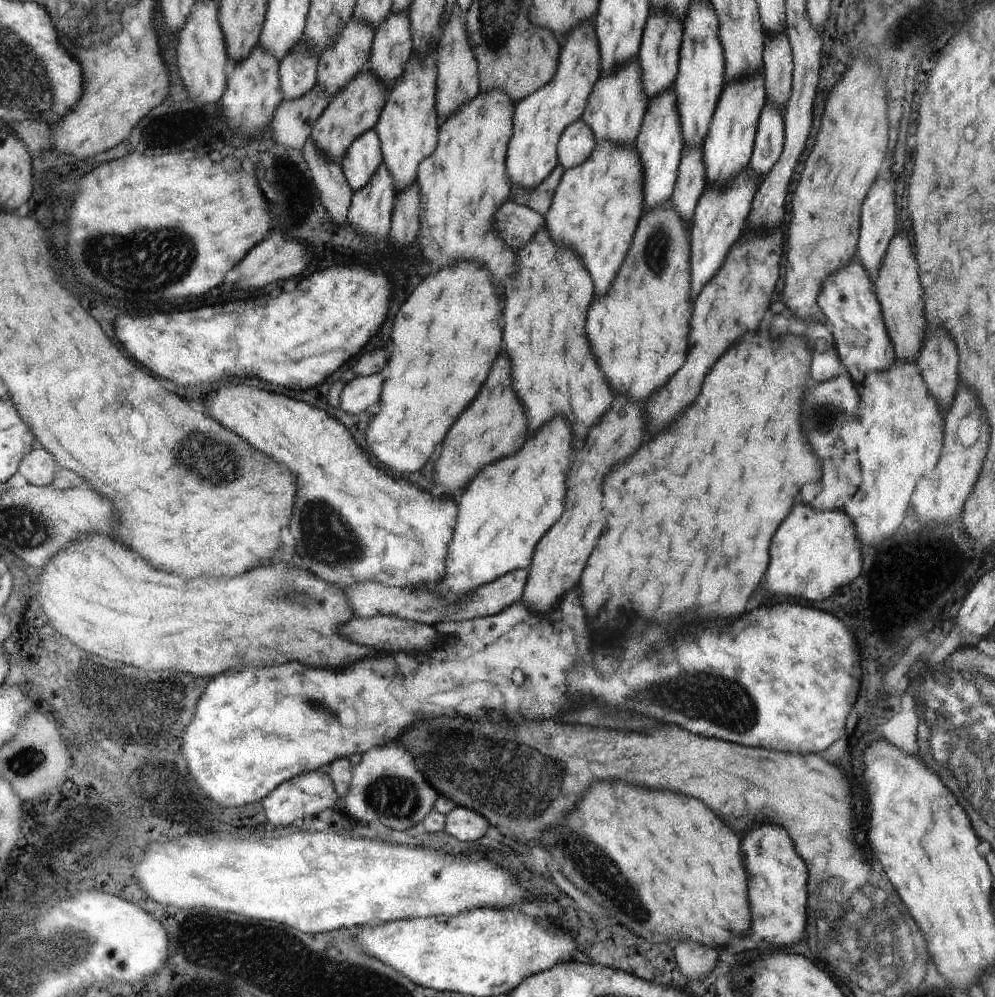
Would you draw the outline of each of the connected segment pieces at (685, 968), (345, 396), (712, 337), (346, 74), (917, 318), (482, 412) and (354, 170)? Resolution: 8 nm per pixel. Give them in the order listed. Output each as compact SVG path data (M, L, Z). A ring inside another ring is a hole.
M690 940L680 942L674 952L680 972L692 980L706 976L716 966L718 960L718 952L712 946L702 946Z
M380 374L358 375L343 388L340 408L344 412L358 414L358 412L364 412L366 408L374 406L380 400L382 382L384 382L384 378Z
M768 229L759 233L742 234L742 240L734 243L734 252L726 255L726 264L722 263L722 272L714 276L714 280L706 283L695 298L693 320L691 321L688 358L684 366L664 387L653 392L645 400L643 411L647 416L647 430L650 434L661 431L662 424L668 426L676 416L678 408L682 410L686 404L694 402L712 365L724 355L730 347L742 340L749 332L756 331L770 306L772 292L780 278L780 258L782 258L782 234L778 229Z
M352 17L341 34L338 35L335 43L330 44L319 56L317 82L323 86L323 89L331 98L368 65L370 56L372 56L374 38L376 38L376 31L373 30L373 26L370 23L365 23L356 17Z
M906 234L894 236L884 256L881 268L874 276L873 284L879 303L882 304L885 324L896 348L896 360L912 361L924 346L926 318L924 318L924 290L918 282L918 264L910 250Z
M502 354L498 368L494 368L494 376L490 376L490 384L486 384L486 388L482 388L482 396L478 396L478 400L474 400L474 404L470 404L462 416L458 416L458 424L450 428L450 436L446 436L442 444L442 454L434 466L440 470L436 472L436 480L450 492L466 486L486 464L496 463L496 460L514 454L526 442L529 420L522 402L512 390L510 360L508 354Z
M375 128L354 139L341 158L341 167L353 192L362 188L382 163L381 142Z

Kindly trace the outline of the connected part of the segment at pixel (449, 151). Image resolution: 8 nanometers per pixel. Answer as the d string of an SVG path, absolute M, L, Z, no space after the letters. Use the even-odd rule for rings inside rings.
M490 89L486 92L479 90L474 98L460 105L449 119L440 123L440 142L437 143L436 150L422 159L417 168L421 194L419 224L422 226L419 241L424 256L428 260L440 260L444 266L460 258L482 263L493 274L497 288L501 290L509 283L509 276L515 271L516 251L508 247L501 239L501 234L493 228L493 216L502 203L510 200L512 186L507 164L515 110L513 98L502 89Z

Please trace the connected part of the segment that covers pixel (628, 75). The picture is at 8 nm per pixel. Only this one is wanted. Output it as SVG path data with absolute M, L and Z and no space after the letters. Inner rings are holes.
M636 56L618 65L615 71L601 75L588 97L588 106L581 119L589 124L597 142L610 141L632 145L640 134L649 99L643 87L643 70Z

